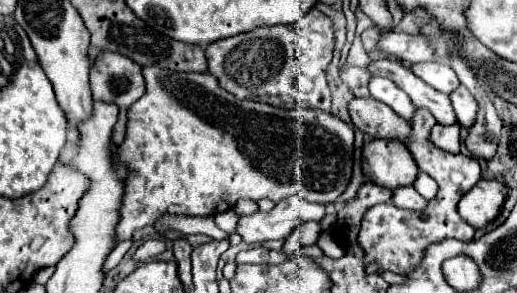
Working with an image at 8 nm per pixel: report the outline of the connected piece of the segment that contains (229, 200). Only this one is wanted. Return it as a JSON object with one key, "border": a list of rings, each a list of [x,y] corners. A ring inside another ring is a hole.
{"border":[[[144,67],[146,93],[128,109],[126,137],[118,155],[132,169],[122,199],[122,219],[116,227],[118,241],[130,239],[136,229],[152,225],[162,213],[218,215],[234,207],[238,199],[280,201],[300,195],[306,201],[332,203],[322,197],[340,197],[352,177],[354,129],[340,117],[320,109],[282,109],[260,101],[238,101],[222,91],[210,73],[178,73],[160,67]]]}

